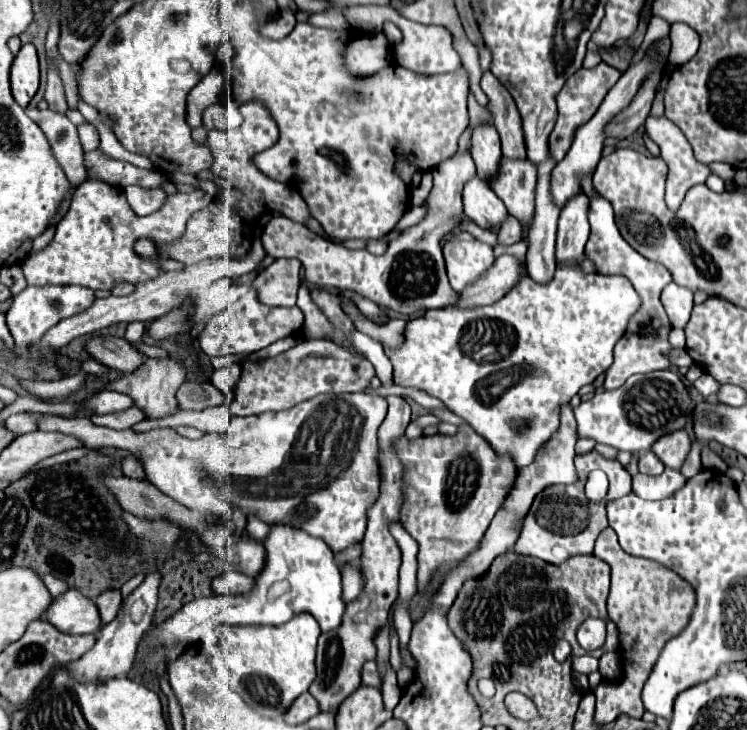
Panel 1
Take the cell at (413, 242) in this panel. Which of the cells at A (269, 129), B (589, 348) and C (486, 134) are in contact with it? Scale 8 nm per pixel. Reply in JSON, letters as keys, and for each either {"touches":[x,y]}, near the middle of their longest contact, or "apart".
{"A":{"touches":[292,219]},"B":{"touches":[429,310]},"C":{"touches":[473,161]}}

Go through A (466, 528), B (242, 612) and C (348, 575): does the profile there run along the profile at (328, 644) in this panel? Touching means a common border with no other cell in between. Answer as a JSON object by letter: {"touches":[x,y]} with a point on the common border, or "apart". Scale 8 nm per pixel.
{"A":{"touches":[404,480]},"B":{"touches":[339,624]},"C":{"touches":[362,585]}}

